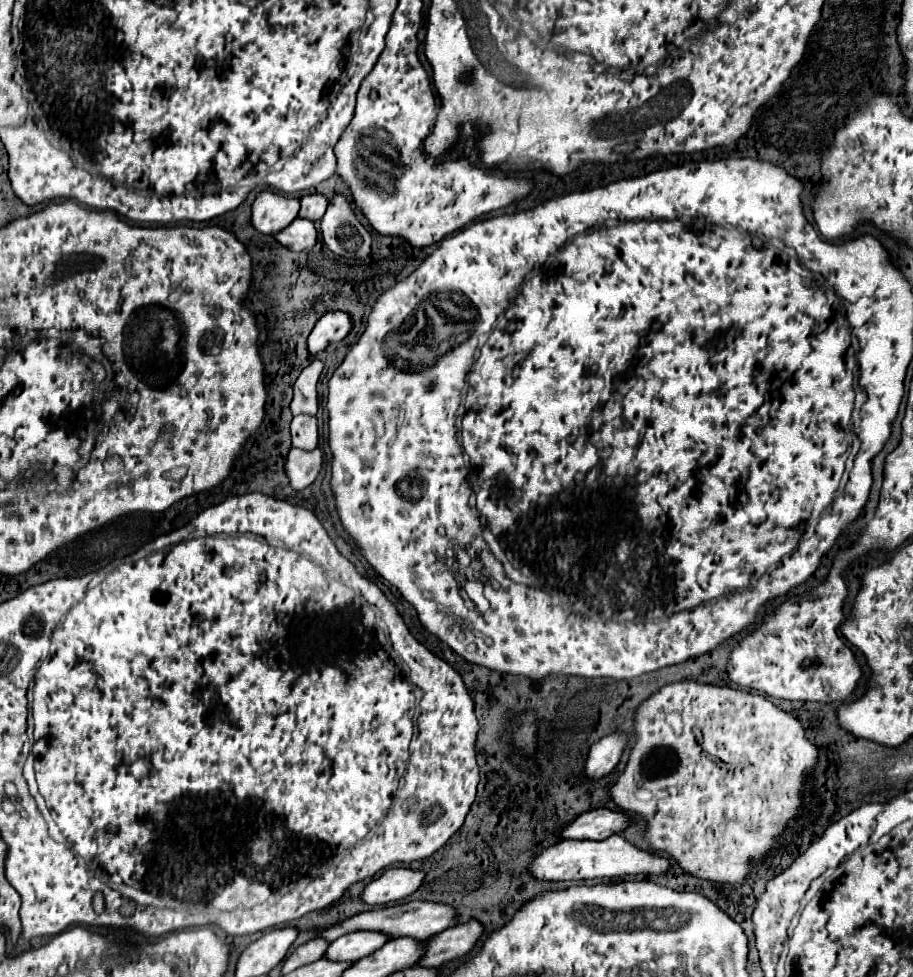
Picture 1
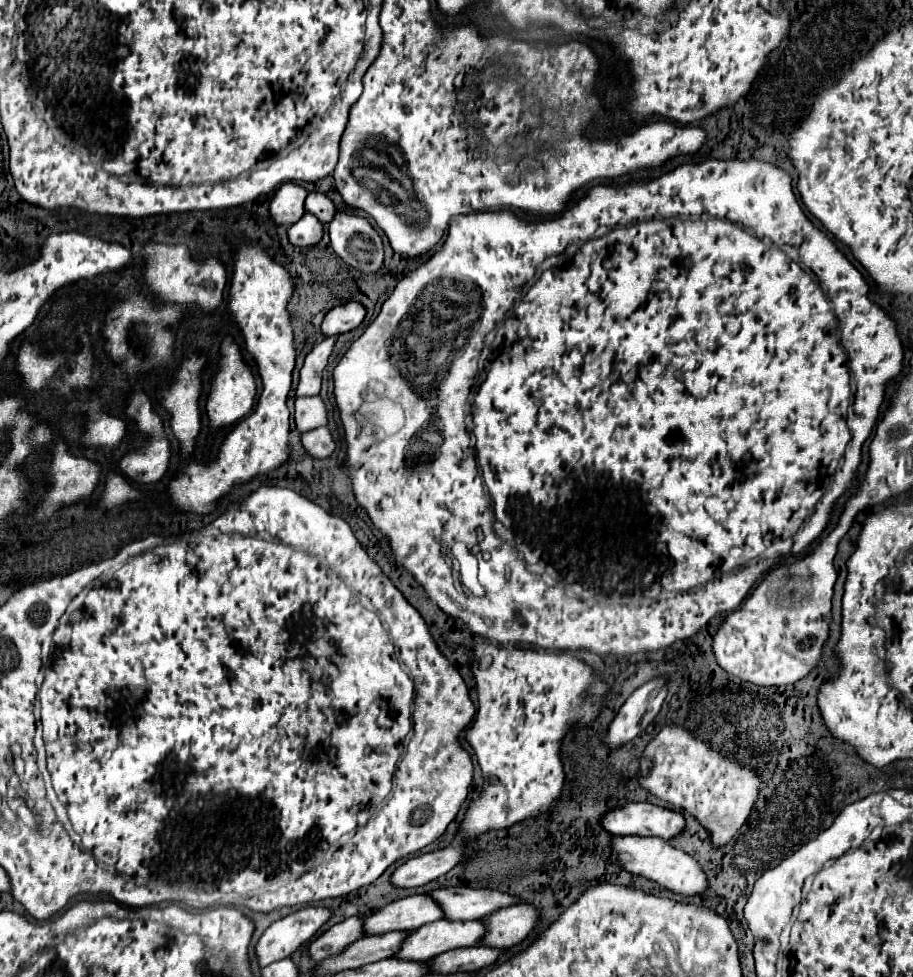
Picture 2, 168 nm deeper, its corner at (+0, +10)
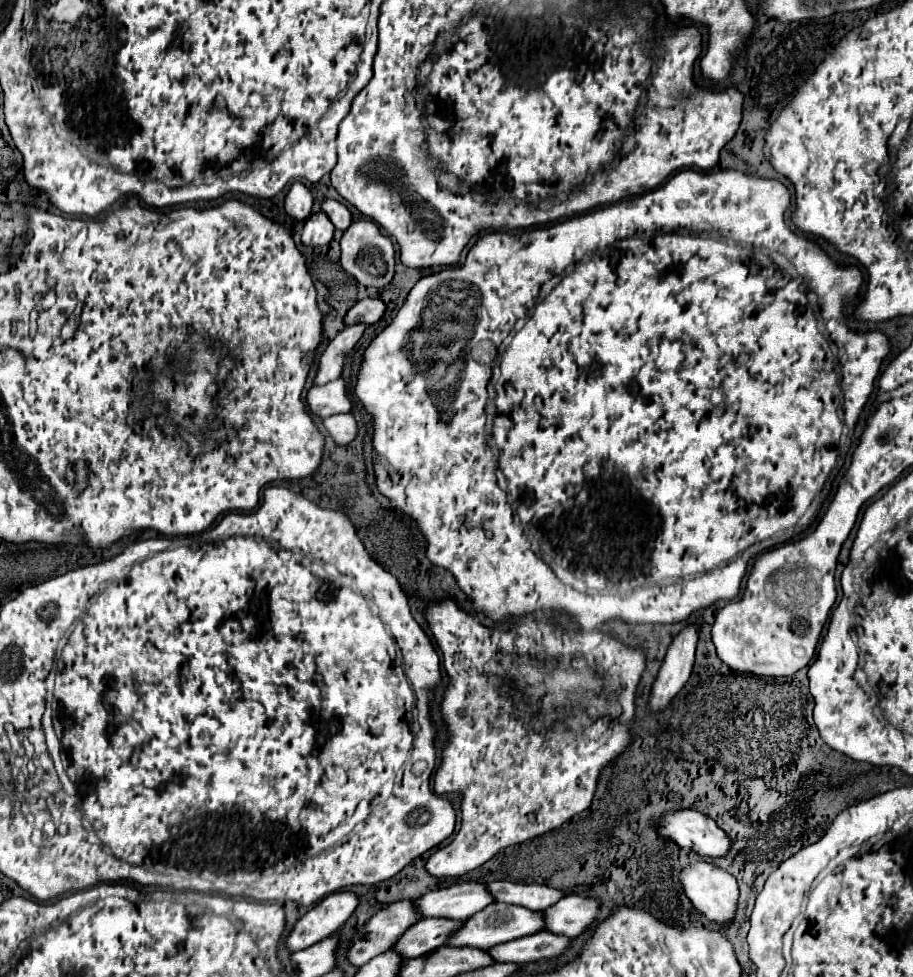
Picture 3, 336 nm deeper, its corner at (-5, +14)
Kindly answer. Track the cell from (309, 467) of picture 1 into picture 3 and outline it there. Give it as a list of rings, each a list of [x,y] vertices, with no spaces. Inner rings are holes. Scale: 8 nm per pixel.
[[[334,414],[324,420],[324,426],[336,444],[350,444],[358,434],[358,422],[352,414]]]

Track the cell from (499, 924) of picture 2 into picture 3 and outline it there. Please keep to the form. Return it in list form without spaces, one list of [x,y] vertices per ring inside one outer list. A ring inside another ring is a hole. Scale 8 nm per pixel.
[[[570,894],[558,902],[558,906],[552,906],[546,910],[546,930],[554,934],[564,934],[570,938],[576,938],[584,934],[598,918],[600,914],[600,898],[590,896],[578,896]]]

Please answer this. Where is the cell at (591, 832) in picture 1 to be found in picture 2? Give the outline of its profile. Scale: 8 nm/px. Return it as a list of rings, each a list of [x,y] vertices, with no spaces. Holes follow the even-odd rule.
[[[627,802],[623,806],[611,808],[601,816],[599,824],[613,836],[639,834],[659,836],[663,840],[671,840],[685,828],[685,820],[681,814],[649,802]]]

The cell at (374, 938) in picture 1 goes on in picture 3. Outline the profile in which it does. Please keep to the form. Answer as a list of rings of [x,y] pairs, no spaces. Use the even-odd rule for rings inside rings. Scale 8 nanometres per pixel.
[[[462,882],[450,888],[432,890],[416,900],[418,910],[426,918],[442,916],[442,918],[458,918],[458,920],[472,918],[476,912],[484,910],[492,902],[496,902],[494,896],[488,892],[486,884],[480,882]]]

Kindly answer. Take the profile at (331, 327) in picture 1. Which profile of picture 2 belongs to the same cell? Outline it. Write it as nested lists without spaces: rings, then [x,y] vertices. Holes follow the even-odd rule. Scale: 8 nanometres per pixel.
[[[347,302],[329,310],[329,314],[323,318],[321,332],[325,336],[343,334],[357,328],[363,322],[363,318],[365,318],[365,308],[359,302]]]

